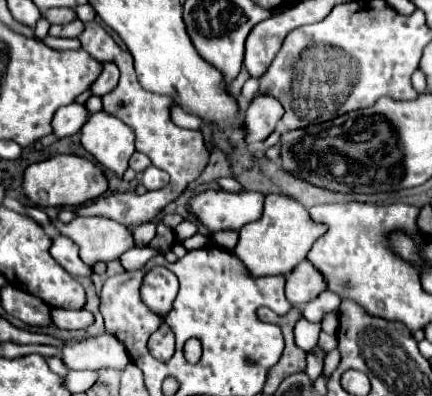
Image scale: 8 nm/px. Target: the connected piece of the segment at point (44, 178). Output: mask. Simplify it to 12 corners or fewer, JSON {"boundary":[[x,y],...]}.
{"boundary":[[79,155],[25,169],[37,207],[79,207],[101,197],[103,169]]}

